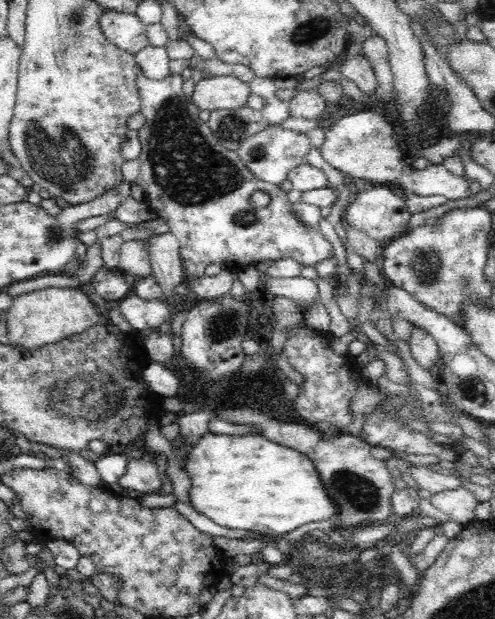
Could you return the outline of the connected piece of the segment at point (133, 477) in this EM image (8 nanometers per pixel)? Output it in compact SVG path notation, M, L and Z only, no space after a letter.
M148 453L139 460L128 457L127 460L129 462L126 464L126 472L118 480L117 486L138 490L142 495L162 492L162 479L160 479L157 465Z

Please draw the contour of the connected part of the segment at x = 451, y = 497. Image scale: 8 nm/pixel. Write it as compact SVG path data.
M464 487L431 494L429 500L456 523L470 523L475 520L474 511L479 501L474 493Z

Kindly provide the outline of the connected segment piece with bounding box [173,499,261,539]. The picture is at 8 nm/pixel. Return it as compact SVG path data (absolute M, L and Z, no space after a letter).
M176 500L173 506L178 513L182 514L192 525L201 532L210 534L212 536L223 536L229 538L242 539L249 535L251 538L260 538L260 532L254 532L253 530L238 530L238 528L226 528L226 526L220 526L216 524L211 518L196 512L193 506Z

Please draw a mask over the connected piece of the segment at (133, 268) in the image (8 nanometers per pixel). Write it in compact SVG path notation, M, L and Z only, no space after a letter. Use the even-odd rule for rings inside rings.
M144 240L124 241L119 252L118 268L130 277L152 275L149 250Z

